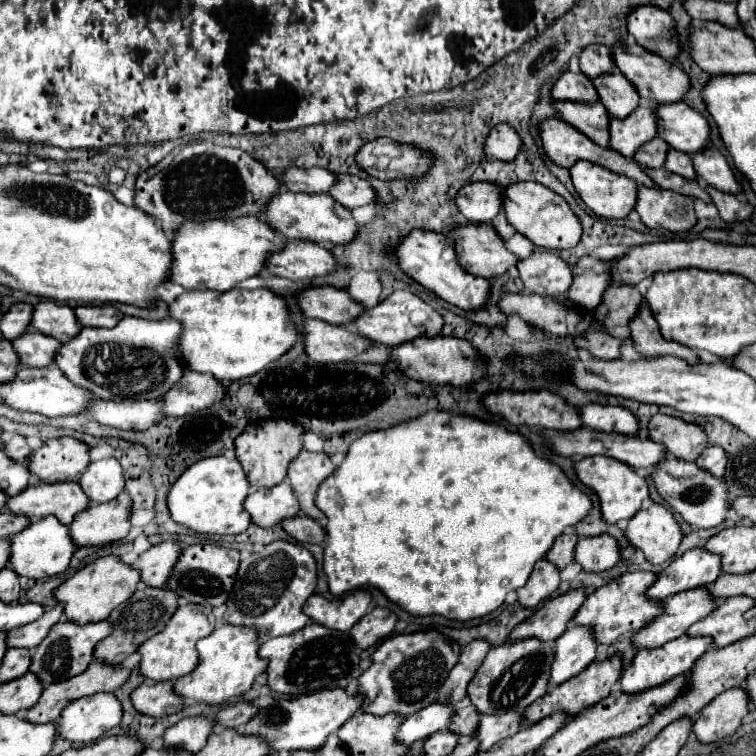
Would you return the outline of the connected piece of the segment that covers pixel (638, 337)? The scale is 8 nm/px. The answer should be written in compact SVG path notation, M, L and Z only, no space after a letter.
M642 304L640 312L636 314L636 318L630 322L630 328L632 328L632 338L634 338L634 344L636 348L644 354L644 356L680 356L684 358L688 364L698 364L700 358L696 356L694 350L690 348L684 348L676 342L668 342L662 338L660 334L660 328L648 308L648 304Z

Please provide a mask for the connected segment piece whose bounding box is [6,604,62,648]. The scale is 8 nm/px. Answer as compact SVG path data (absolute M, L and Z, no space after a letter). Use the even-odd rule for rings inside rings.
M56 604L48 608L44 616L40 616L40 620L34 620L30 624L24 624L8 632L6 644L12 648L36 648L36 644L40 644L40 640L44 640L48 630L60 620L60 616L62 616L62 606Z

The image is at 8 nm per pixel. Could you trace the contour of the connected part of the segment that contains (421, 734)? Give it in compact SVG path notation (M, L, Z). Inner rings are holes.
M432 704L420 712L416 712L416 716L408 716L408 720L404 720L396 732L396 740L400 744L404 744L406 748L410 748L412 744L428 738L432 732L436 730L444 730L452 718L456 708L444 708L442 704Z

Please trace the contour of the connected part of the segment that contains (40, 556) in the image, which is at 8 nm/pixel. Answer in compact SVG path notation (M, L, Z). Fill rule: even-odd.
M54 516L36 520L34 524L26 526L22 532L18 532L10 538L12 570L24 578L44 578L44 576L62 574L68 568L72 554L74 554L74 542L68 534L68 528L64 524L60 524Z

